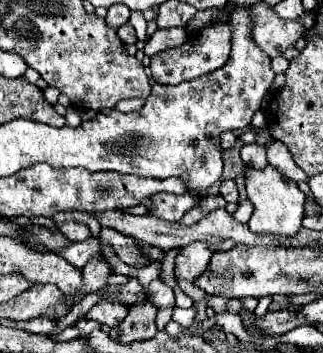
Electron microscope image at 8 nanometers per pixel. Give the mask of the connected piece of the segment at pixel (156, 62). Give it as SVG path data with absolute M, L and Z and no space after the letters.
M211 24L205 30L195 32L193 36L189 36L185 40L185 44L181 44L179 48L171 48L171 50L163 50L159 54L155 54L151 58L151 72L153 72L153 80L159 84L179 84L183 80L189 78L197 78L203 74L209 74L217 68L221 68L231 52L231 28L229 24Z

